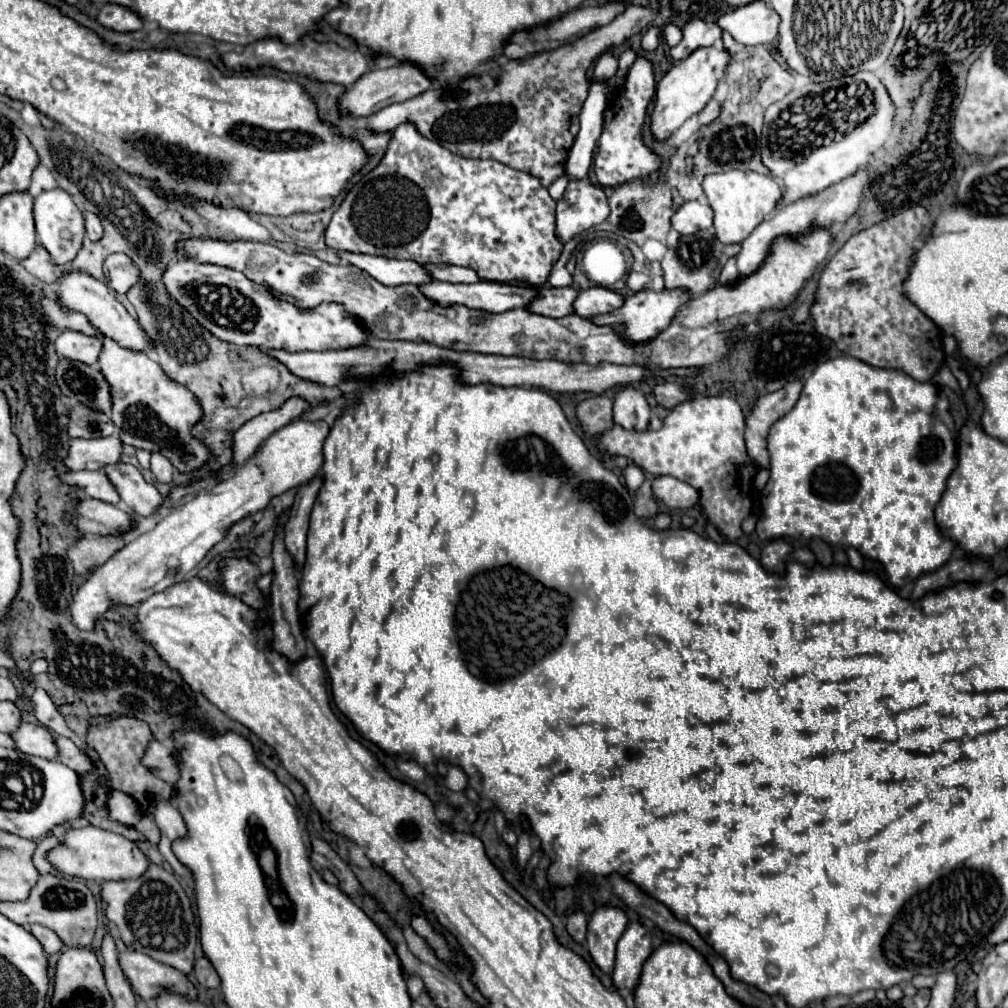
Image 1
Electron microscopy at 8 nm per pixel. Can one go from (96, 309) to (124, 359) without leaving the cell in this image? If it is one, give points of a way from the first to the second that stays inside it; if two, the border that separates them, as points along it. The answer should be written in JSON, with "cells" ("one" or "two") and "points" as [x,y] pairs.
{"cells":"two","points":[[77,312],[84,314],[87,321],[96,330],[99,330],[103,335],[107,335],[108,338],[119,343],[120,346],[143,353]]}

